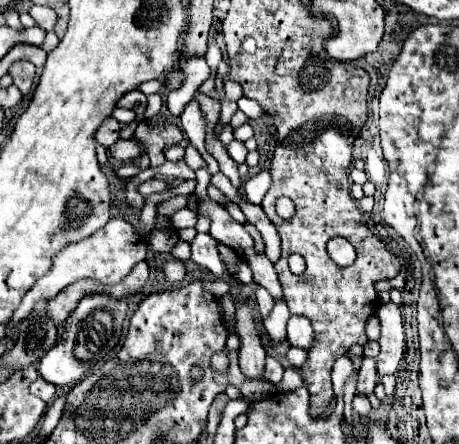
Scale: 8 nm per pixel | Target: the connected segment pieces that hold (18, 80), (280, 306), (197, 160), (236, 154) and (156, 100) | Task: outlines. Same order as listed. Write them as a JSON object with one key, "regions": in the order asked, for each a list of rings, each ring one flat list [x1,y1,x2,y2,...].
{"regions":[[[16,62,8,74,14,78,14,84,20,88,22,94,28,94,32,84,34,84,34,76,36,76,36,68,30,62]],[[274,300,272,312,264,318,264,328,272,336,272,340,282,342,286,340,286,322,290,318,290,310,284,300]],[[189,144,185,149,184,159,187,165,194,171,198,170,198,168,206,167,206,162,197,149,191,144]],[[234,140,234,142,228,146,228,154,230,154,238,164,244,164,244,162,246,162,246,154,248,154,248,150,246,150,246,146,244,146,242,142]],[[150,94,148,96,148,108,146,108,146,120,156,116,164,106,164,98,160,94]]]}

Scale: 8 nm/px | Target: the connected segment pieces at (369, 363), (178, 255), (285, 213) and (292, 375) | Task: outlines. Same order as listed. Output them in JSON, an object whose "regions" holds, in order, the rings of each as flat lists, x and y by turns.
{"regions":[[[364,358,364,360,362,360,362,366,360,366,360,374,358,374,356,394,368,396,370,392,374,392,376,384,378,384,378,374,376,374,374,358]],[[179,240,176,246,171,251,171,254,176,259,179,259,183,262,190,260,191,258,191,248,190,243,185,242,183,240]],[[278,198,276,202,276,212,282,216,282,218,290,218,294,214,294,204,290,198]],[[286,368,284,378,282,378,282,382,278,384,278,390,282,390,282,392,292,392,292,390,300,388,302,384,304,384,302,376,300,376,294,368]]]}

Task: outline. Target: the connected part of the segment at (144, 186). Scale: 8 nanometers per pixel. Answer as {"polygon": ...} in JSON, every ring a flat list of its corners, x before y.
{"polygon":[[152,178,152,180,142,182,140,188,138,188,138,192,140,192,142,196,152,196,152,194,164,194,164,192,168,192,170,188,172,188,172,186,168,186,164,180]]}

